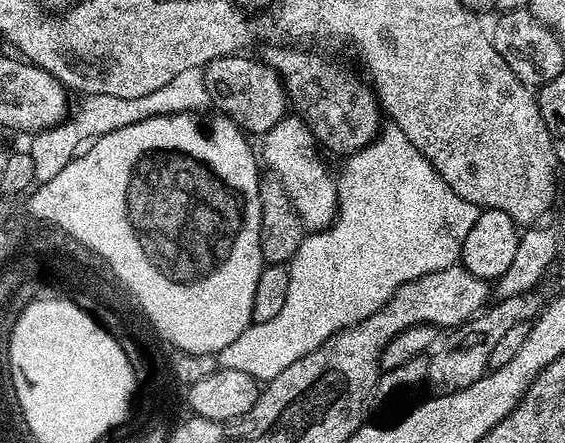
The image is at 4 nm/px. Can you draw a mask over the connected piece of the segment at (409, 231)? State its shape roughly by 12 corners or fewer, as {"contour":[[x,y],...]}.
{"contour":[[383,128],[336,173],[288,296],[216,356],[271,381],[404,283],[480,210]]}

